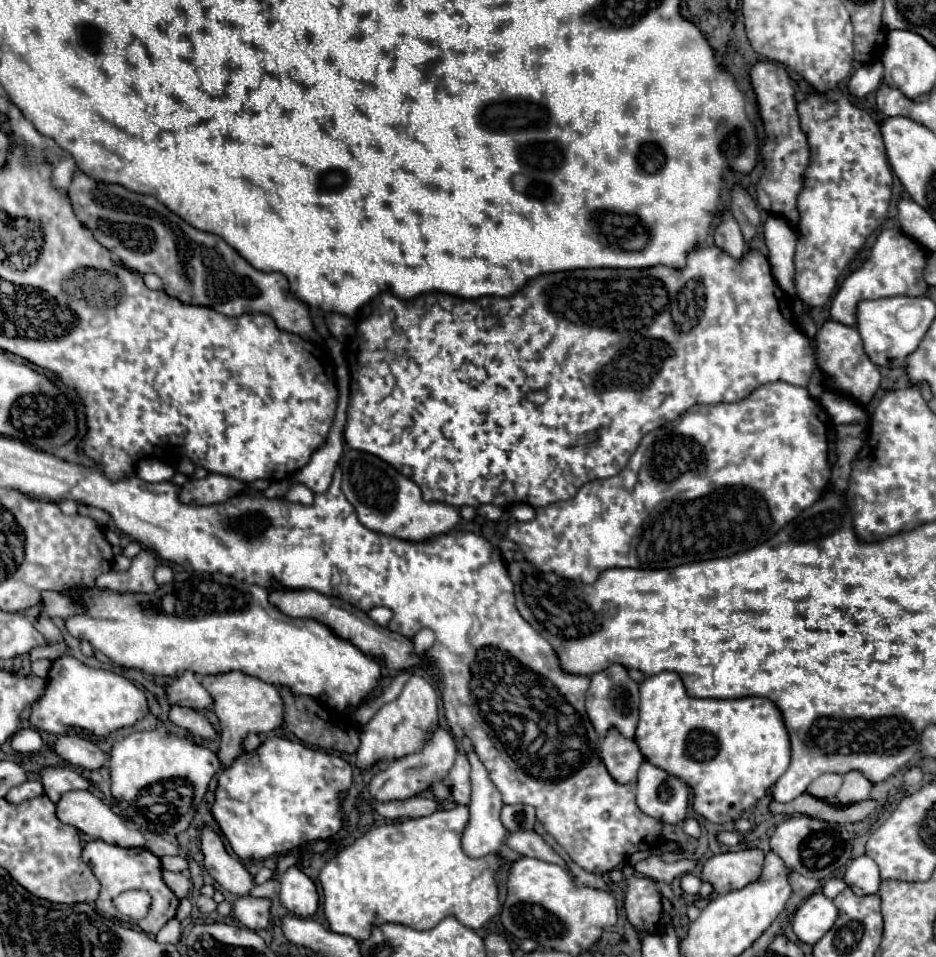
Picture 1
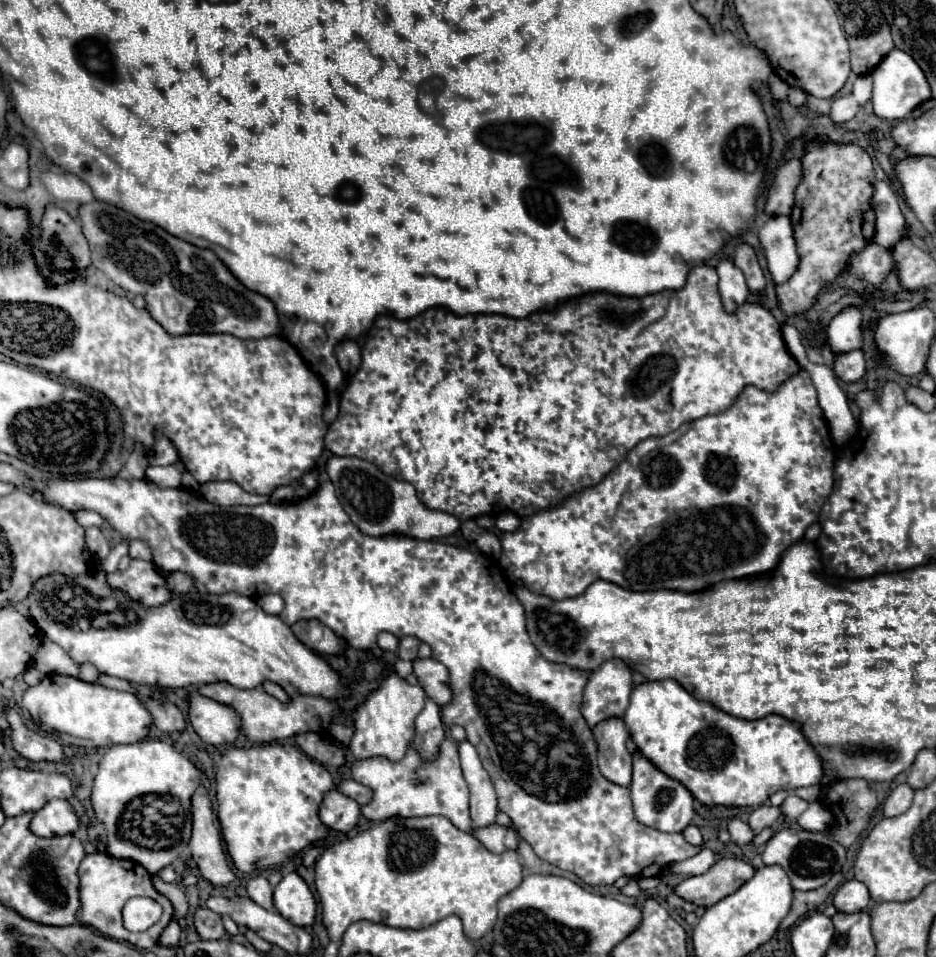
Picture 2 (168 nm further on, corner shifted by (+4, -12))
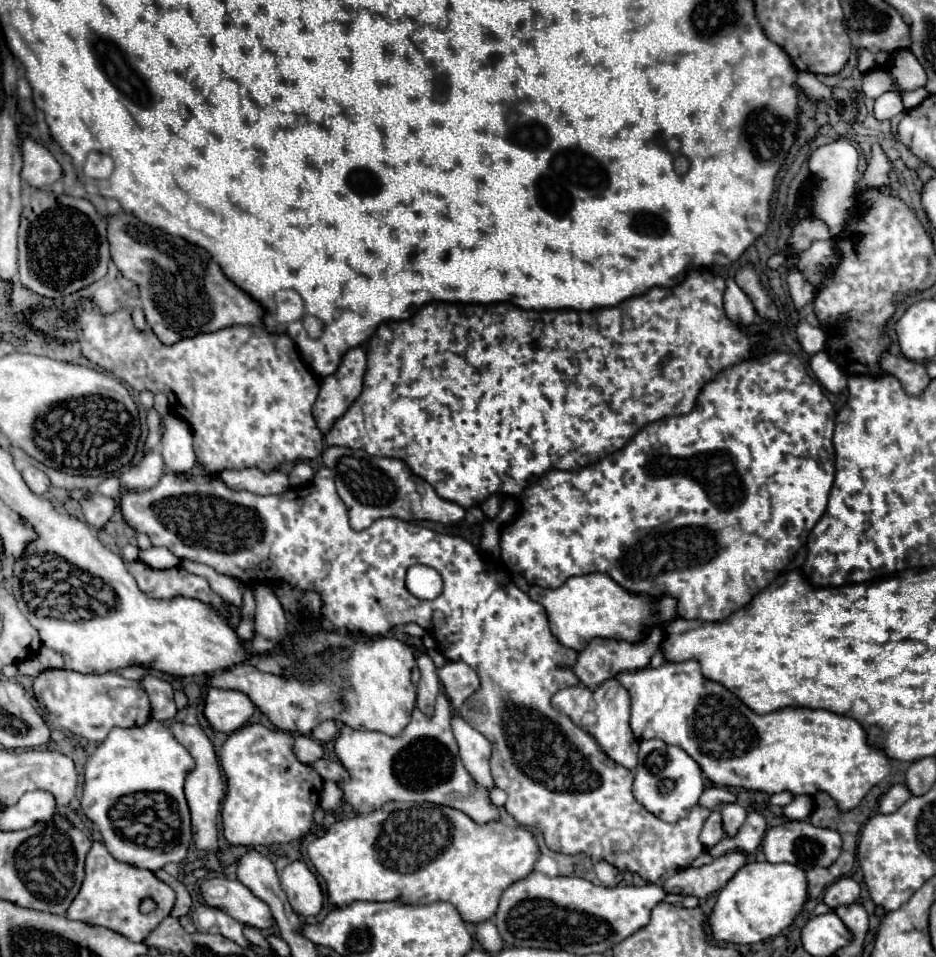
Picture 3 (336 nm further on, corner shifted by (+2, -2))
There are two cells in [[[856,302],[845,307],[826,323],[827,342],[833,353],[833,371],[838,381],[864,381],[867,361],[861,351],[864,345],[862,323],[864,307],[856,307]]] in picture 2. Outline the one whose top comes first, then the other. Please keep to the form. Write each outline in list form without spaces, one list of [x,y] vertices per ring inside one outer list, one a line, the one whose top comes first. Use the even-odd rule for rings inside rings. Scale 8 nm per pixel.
[[[856,302],[845,307],[826,323],[827,342],[833,354],[846,354],[847,351],[862,349],[864,333],[864,307],[856,307]]]
[[[857,349],[847,351],[846,354],[833,354],[833,371],[838,376],[838,381],[845,384],[844,381],[864,381],[867,371],[867,363],[864,353]]]

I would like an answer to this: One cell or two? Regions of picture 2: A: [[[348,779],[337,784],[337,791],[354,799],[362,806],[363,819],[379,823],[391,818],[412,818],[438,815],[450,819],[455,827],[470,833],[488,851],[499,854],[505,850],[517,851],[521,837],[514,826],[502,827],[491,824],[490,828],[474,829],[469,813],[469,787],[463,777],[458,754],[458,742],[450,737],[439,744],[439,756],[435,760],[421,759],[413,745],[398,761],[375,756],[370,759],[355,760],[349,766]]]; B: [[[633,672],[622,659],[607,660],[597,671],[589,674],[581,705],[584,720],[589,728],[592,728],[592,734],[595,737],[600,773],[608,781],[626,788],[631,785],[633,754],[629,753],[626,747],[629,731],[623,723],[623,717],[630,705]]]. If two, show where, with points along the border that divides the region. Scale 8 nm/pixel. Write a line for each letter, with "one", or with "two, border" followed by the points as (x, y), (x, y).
A: two, border (349, 777), (370, 789), (370, 801), (362, 806)
B: two, border (622, 718), (605, 718), (592, 728)

